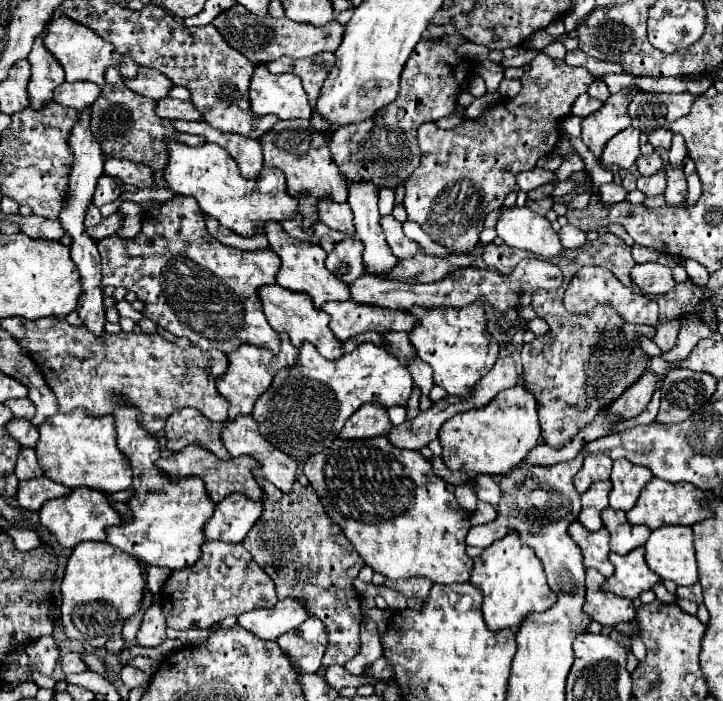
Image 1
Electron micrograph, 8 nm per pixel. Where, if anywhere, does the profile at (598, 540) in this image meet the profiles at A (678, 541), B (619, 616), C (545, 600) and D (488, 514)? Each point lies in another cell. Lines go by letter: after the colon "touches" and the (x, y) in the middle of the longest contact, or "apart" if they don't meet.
A: apart
B: touches (597, 570)
C: apart
D: apart

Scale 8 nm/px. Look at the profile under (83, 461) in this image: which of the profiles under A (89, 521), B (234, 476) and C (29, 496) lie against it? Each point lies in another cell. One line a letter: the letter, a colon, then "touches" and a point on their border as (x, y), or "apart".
A: touches (90, 488)
B: apart
C: touches (56, 482)

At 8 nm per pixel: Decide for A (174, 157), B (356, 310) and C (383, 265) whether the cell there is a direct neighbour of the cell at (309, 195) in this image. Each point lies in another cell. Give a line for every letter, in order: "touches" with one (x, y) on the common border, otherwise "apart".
A: touches (285, 184)
B: apart
C: touches (347, 192)

